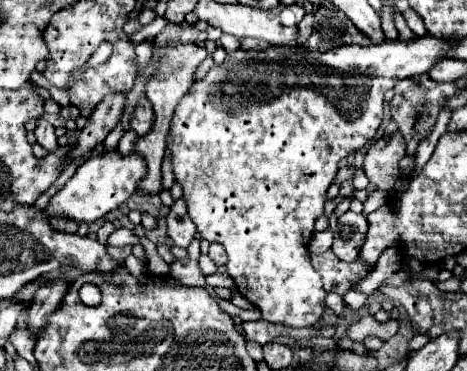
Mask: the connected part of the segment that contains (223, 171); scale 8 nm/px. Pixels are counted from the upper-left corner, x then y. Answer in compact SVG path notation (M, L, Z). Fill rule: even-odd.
M420 37L416 41L404 43L404 41L384 41L378 45L342 45L336 47L336 51L346 51L346 69L342 69L340 63L328 63L328 59L324 59L322 63L312 63L312 59L302 57L302 53L310 53L308 49L302 47L268 47L268 49L238 49L234 53L230 53L226 57L226 61L222 65L214 65L202 79L194 81L194 85L190 87L190 91L182 97L182 101L178 103L172 123L170 123L170 131L166 137L166 147L172 153L172 169L174 169L174 177L176 183L182 185L182 197L186 199L188 205L188 215L196 225L196 231L210 243L220 243L226 249L228 255L228 265L226 265L226 273L234 279L236 289L254 305L262 311L262 319L270 321L270 323L282 323L282 325L290 325L290 327L312 327L318 323L318 319L324 315L326 309L326 291L322 289L322 279L318 277L318 271L312 267L310 263L310 253L308 253L308 239L314 233L314 223L316 219L324 213L324 203L326 203L326 193L328 187L332 185L336 173L338 173L338 163L340 159L348 157L352 151L362 149L368 141L374 139L374 133L378 131L380 123L382 123L382 105L384 105L384 91L392 89L396 85L396 81L406 79L410 75L420 75L426 73L438 59L442 59L442 55L446 53L446 49L450 49L450 45L446 45L446 41L436 39L436 37ZM270 67L278 67L278 71L282 71L282 67L324 67L320 69L322 75L320 77L320 87L318 89L310 89L310 87L300 87L300 85L286 85L290 81L274 81L274 85L270 85Z

